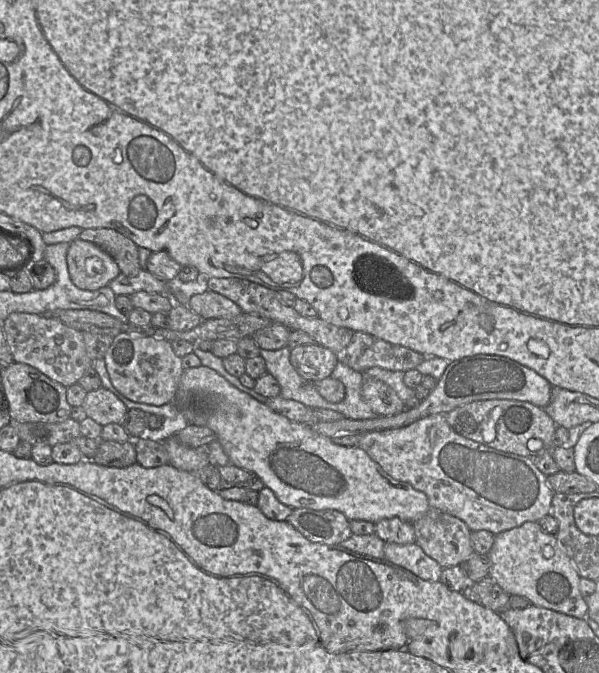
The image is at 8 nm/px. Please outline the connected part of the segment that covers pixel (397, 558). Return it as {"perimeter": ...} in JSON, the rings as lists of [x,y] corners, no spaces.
{"perimeter":[[[386,542],[384,557],[389,562],[410,571],[423,580],[440,581],[443,568],[434,559],[427,556],[415,542],[411,544]]]}

